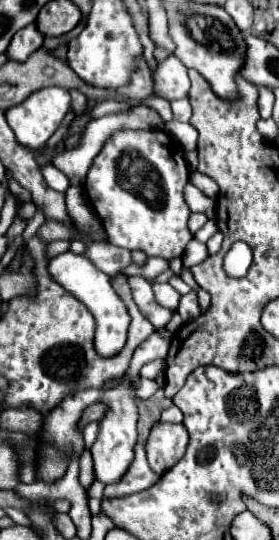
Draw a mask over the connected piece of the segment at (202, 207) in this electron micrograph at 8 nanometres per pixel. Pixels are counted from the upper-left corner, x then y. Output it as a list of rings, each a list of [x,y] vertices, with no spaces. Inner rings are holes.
[[[188,182],[184,186],[184,198],[186,198],[186,204],[190,206],[192,212],[206,212],[212,218],[214,202],[210,198],[204,198],[204,194],[200,194],[200,190],[196,190],[196,186],[192,182]]]

